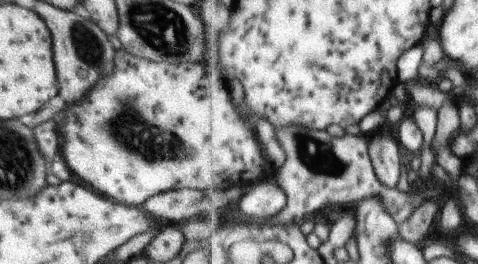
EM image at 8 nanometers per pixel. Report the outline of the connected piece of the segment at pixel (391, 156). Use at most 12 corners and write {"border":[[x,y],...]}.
{"border":[[387,124],[371,138],[369,152],[379,180],[395,188],[401,152]]}

